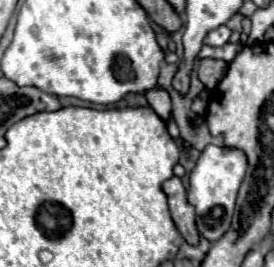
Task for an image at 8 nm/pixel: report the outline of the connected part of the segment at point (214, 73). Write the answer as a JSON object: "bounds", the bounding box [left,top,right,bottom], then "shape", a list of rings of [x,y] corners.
{"bounds":[199,59,227,89],"shape":[[[201,59],[199,79],[205,83],[207,89],[213,89],[219,83],[219,79],[223,79],[225,69],[227,69],[227,63],[221,59]]]}

